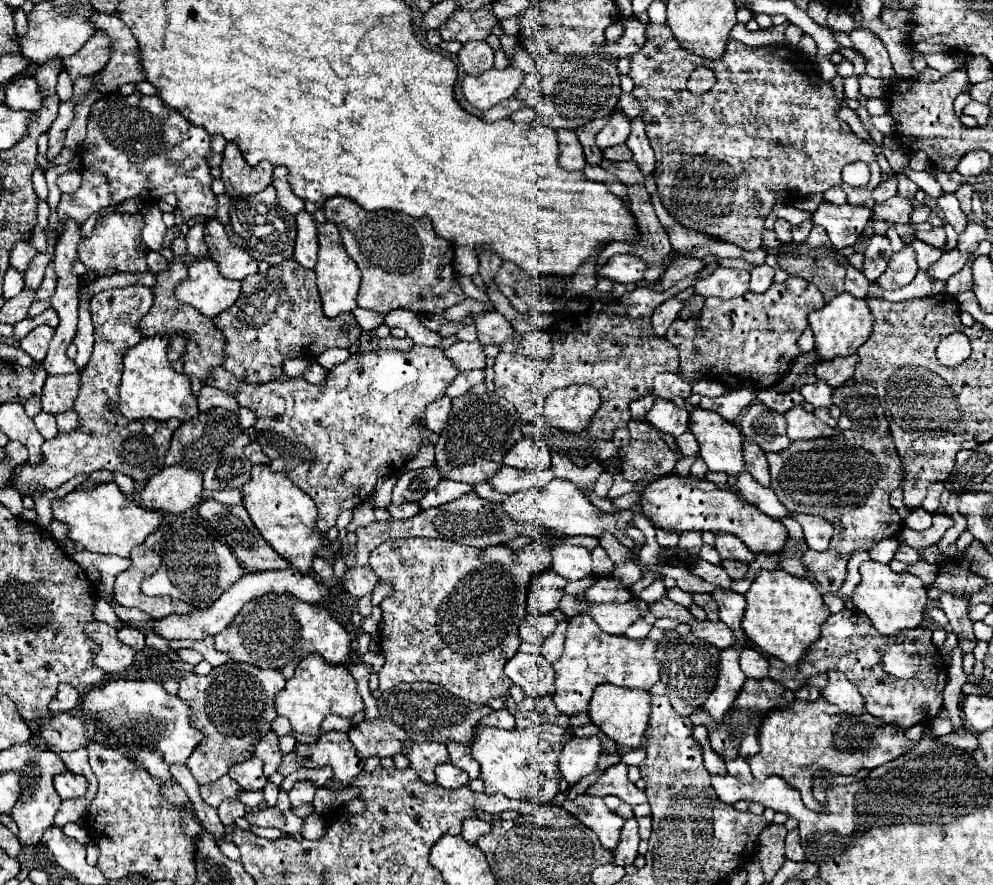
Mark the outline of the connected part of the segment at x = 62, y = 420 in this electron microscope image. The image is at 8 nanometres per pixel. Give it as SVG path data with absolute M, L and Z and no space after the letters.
M66 411L66 413L60 413L56 415L56 421L58 421L58 431L60 433L70 433L78 427L78 413L76 411Z

